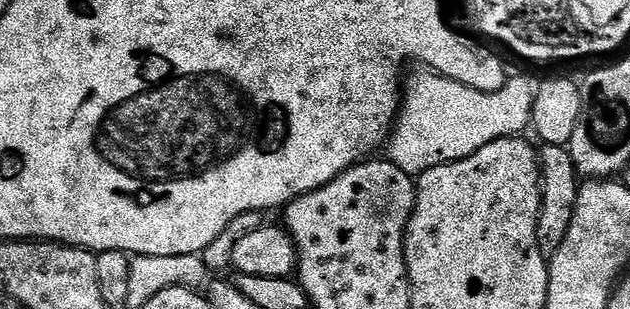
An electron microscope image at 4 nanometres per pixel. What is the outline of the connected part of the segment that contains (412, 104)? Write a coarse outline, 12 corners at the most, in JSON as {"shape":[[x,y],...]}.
{"shape":[[433,71],[404,89],[388,159],[420,175],[531,128],[535,92]]}

